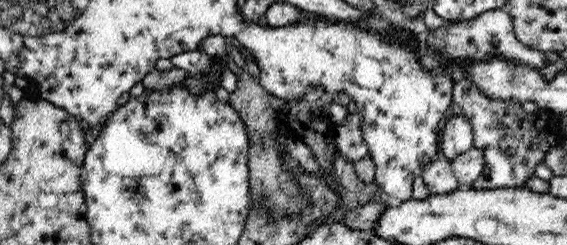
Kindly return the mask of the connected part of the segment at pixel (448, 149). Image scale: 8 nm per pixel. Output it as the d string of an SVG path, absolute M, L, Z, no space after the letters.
M464 115L444 120L439 139L440 155L452 161L457 155L473 148L473 129Z

